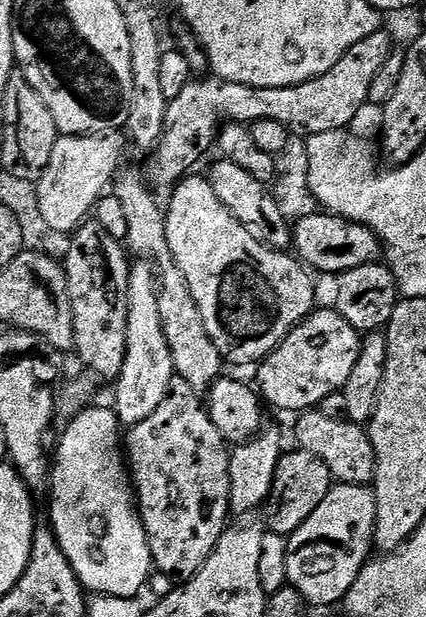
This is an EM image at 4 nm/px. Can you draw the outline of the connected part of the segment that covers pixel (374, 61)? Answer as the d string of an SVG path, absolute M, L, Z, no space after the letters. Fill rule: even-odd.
M383 29L372 33L372 37L364 37L364 41L352 45L352 49L348 53L344 53L344 57L340 57L340 61L336 61L336 65L332 69L323 71L320 77L309 79L295 87L268 89L267 87L240 85L217 77L202 79L199 83L197 81L189 82L178 97L166 104L166 132L163 133L158 146L152 152L154 160L150 163L150 171L148 170L148 182L151 188L173 189L177 187L187 175L197 168L194 166L209 153L210 147L212 151L218 133L227 121L243 125L249 125L256 121L280 121L295 136L302 135L301 137L330 137L336 131L347 130L351 126L349 123L361 113L362 106L367 106L370 103L372 81L376 81L380 69L384 69L384 61L388 61L388 57L396 49L396 43L388 31Z

